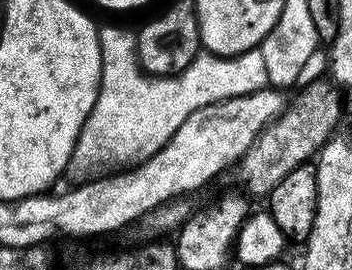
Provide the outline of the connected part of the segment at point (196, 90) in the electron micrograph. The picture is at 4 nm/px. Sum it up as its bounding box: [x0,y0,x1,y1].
[69,27,268,177]

